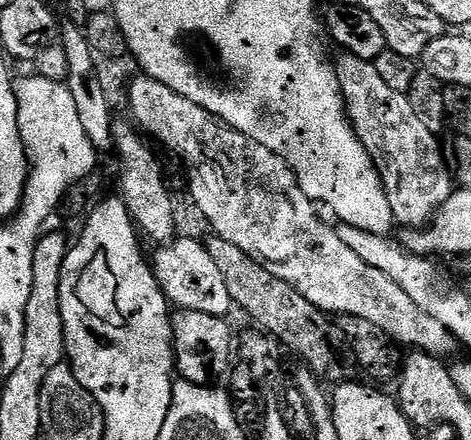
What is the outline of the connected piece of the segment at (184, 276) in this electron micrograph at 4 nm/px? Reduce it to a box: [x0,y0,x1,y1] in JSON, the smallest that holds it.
[151,236,234,318]

